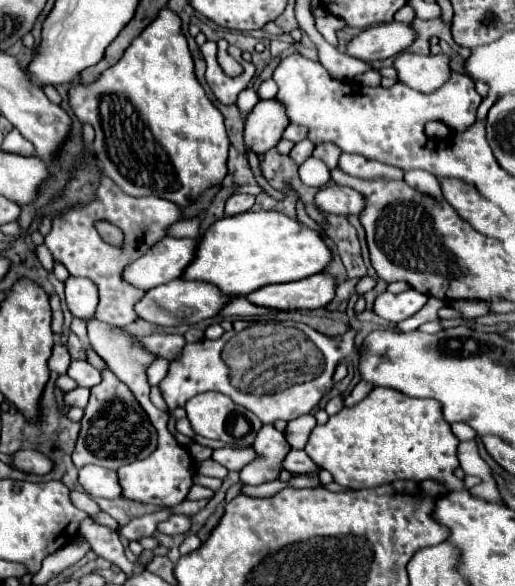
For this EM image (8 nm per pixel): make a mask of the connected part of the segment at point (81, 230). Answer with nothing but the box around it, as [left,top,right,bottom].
[45,183,183,323]

